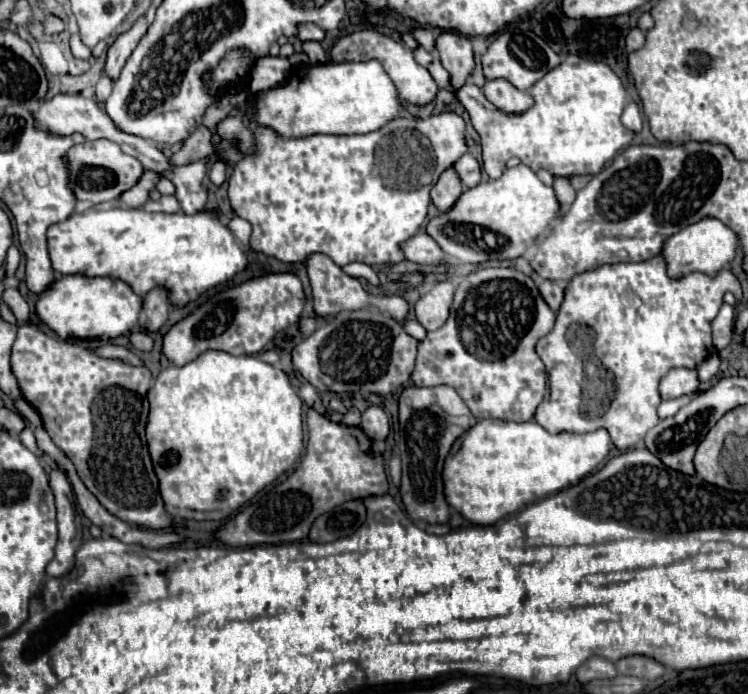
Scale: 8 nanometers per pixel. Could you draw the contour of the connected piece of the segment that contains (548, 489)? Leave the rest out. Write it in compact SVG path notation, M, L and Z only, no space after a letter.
M480 420L458 438L446 458L446 500L472 524L488 526L534 500L580 482L606 460L610 444L610 434L604 428L588 434L548 434L534 420Z

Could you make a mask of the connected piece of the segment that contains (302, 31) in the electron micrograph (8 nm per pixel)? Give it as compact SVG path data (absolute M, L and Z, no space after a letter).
M302 24L302 26L298 26L298 38L302 40L302 42L322 42L324 40L324 36L326 36L326 32L324 30L320 30L318 26L314 26L314 24Z

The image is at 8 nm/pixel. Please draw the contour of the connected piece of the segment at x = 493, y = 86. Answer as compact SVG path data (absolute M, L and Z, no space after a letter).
M486 80L482 88L484 96L500 110L520 114L532 106L532 96L528 92L516 90L508 80Z

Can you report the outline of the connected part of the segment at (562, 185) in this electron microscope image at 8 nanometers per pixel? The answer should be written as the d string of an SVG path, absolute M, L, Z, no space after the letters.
M556 178L554 180L554 190L556 190L558 198L576 198L576 190L570 184L568 178Z

